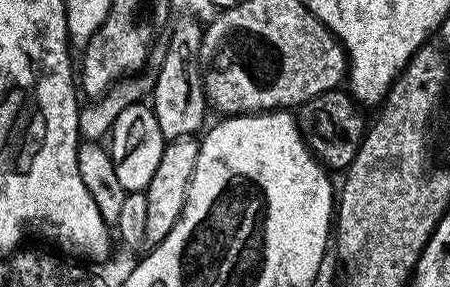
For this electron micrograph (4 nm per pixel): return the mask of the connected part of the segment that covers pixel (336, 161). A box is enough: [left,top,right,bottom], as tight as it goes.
[295,89,366,172]

